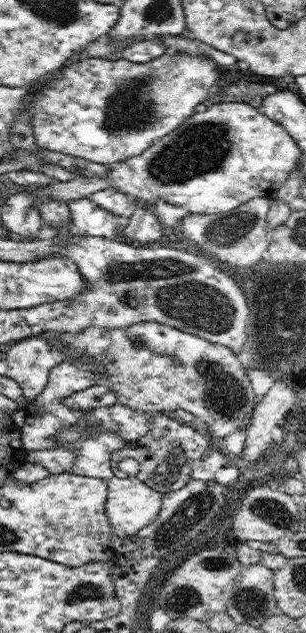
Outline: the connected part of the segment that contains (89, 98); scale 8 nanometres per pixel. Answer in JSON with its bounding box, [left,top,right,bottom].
[30,53,219,165]

